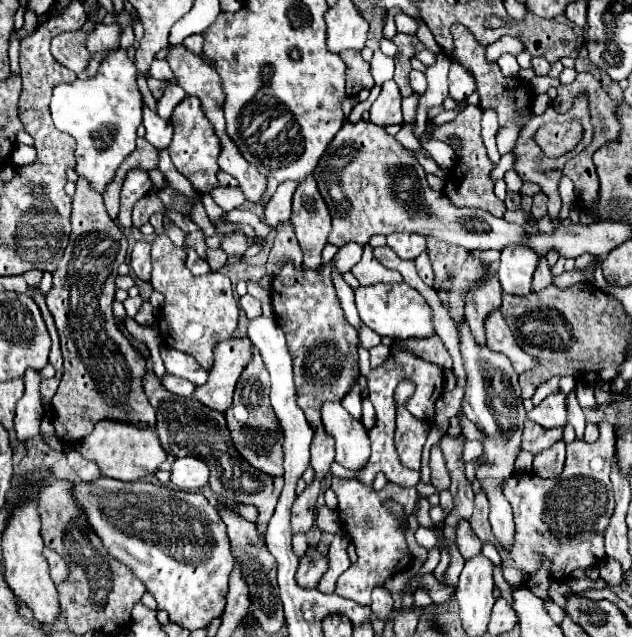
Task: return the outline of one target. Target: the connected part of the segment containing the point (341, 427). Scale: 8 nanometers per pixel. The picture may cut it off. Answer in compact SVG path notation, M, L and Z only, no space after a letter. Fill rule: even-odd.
M324 403L322 421L326 433L336 441L336 461L350 471L364 469L370 459L370 441L364 425L340 403Z

